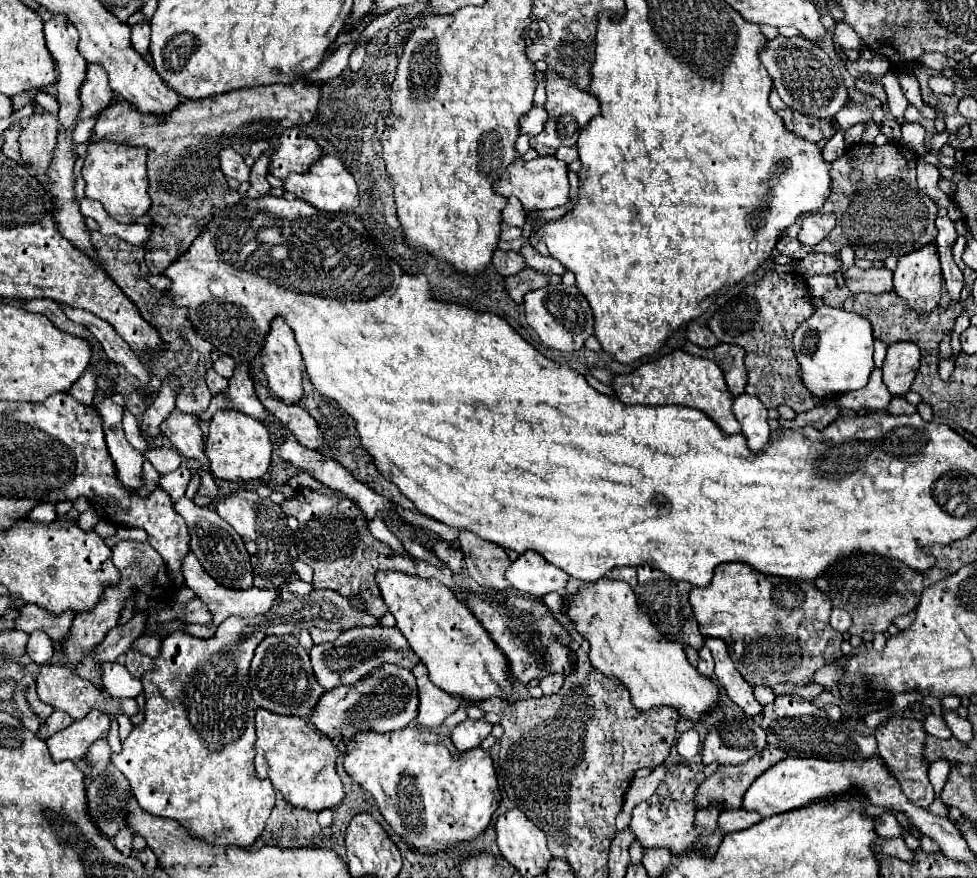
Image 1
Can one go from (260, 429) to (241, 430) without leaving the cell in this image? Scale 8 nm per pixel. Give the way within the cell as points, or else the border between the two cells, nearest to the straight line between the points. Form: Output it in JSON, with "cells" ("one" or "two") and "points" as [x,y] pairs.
{"cells":"one","points":[[251,427]]}

